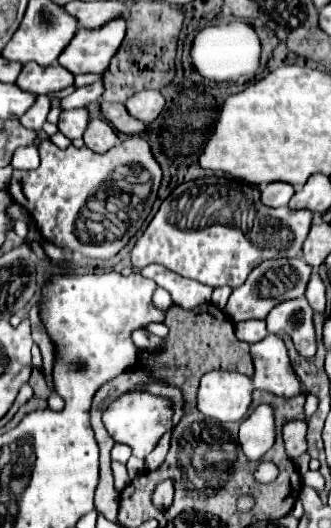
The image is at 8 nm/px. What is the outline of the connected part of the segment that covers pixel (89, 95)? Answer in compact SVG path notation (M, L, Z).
M91 83L91 85L87 85L87 87L75 89L69 97L63 97L63 99L59 101L59 107L61 107L63 111L81 109L81 107L97 101L97 99L101 97L101 93L103 93L103 85L101 85L101 83Z

